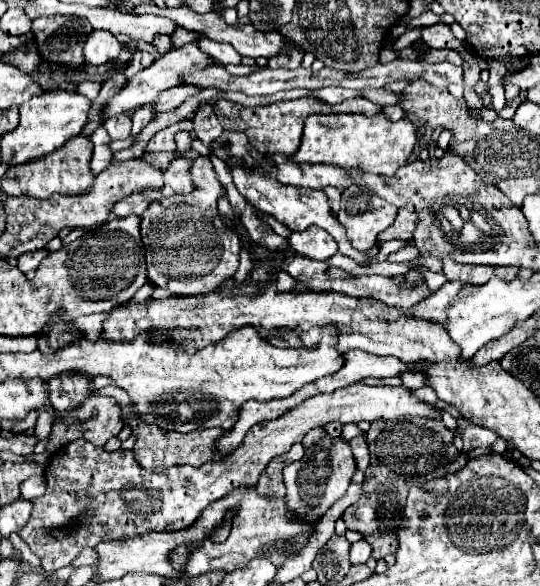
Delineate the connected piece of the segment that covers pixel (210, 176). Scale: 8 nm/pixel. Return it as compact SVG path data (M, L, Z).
M198 157L192 163L192 179L196 183L196 199L208 207L216 207L216 201L226 195L226 189L218 183L216 173L208 157Z

